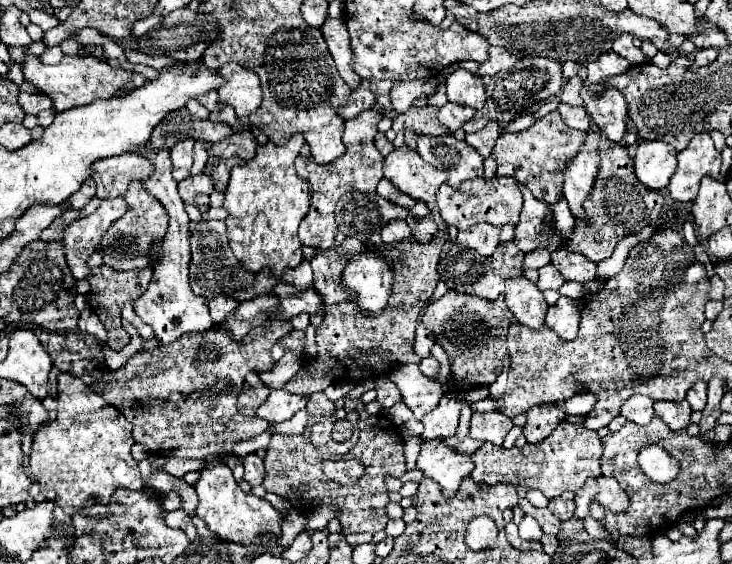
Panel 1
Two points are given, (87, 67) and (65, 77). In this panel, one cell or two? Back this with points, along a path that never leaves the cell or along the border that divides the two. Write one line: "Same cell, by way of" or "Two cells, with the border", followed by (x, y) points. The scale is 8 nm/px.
Same cell, by way of (74, 72)

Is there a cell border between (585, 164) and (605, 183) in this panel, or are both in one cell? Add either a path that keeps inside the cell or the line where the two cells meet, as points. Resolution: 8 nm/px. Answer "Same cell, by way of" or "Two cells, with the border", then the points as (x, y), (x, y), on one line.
Two cells, with the border (576, 219), (589, 221), (584, 204), (592, 193), (593, 185), (600, 169), (599, 141), (602, 139), (602, 136)

